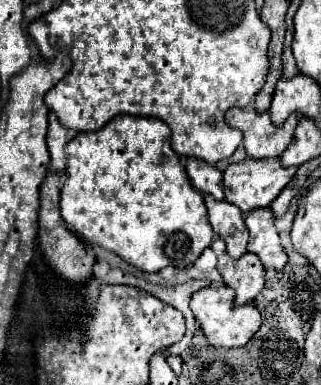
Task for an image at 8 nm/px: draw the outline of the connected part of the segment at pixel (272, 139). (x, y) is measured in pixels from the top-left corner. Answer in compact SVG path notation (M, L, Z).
M246 107L230 109L226 113L226 123L242 131L242 145L250 159L276 159L292 143L298 117L288 117L288 121L276 129L268 113L256 113L252 107Z

